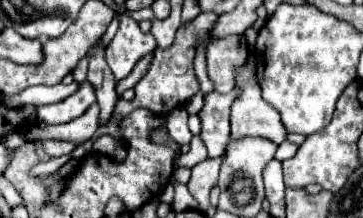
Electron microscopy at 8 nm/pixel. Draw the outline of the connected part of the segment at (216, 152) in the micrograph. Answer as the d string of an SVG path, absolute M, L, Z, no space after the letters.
M235 89L227 95L211 91L205 95L205 105L199 111L201 133L209 157L221 157L229 139L229 107L235 99Z

